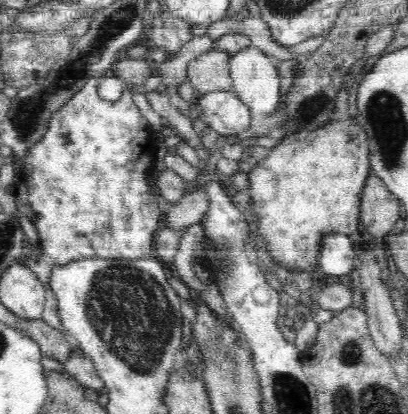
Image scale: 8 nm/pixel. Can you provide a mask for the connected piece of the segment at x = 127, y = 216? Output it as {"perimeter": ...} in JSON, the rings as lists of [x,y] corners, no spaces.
{"perimeter":[[[97,78],[86,80],[82,90],[74,97],[70,98],[58,112],[52,114],[50,122],[48,122],[48,130],[44,132],[42,140],[28,152],[25,159],[24,170],[17,174],[17,179],[22,179],[28,185],[28,199],[30,199],[30,207],[37,214],[35,226],[37,235],[39,236],[39,246],[43,249],[45,258],[51,264],[63,265],[72,262],[75,259],[83,258],[126,258],[139,259],[142,257],[155,256],[155,239],[158,230],[162,226],[162,218],[164,214],[160,211],[156,196],[150,192],[150,187],[146,183],[146,175],[151,171],[154,173],[161,167],[161,152],[163,144],[161,140],[153,137],[154,130],[146,121],[146,118],[140,113],[134,101],[132,101],[133,92],[130,89],[124,89],[124,92],[118,101],[111,103],[105,101],[98,96],[97,88],[99,82]]]}

